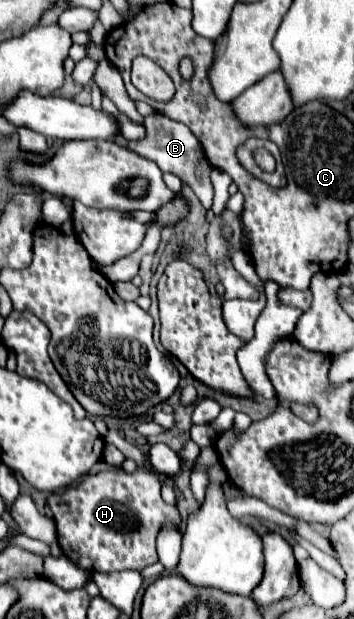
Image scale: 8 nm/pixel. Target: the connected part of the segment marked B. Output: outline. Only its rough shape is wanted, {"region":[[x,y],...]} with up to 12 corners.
{"region":[[163,114],[147,116],[145,138],[113,142],[155,160],[207,210],[213,184],[199,140]]}

